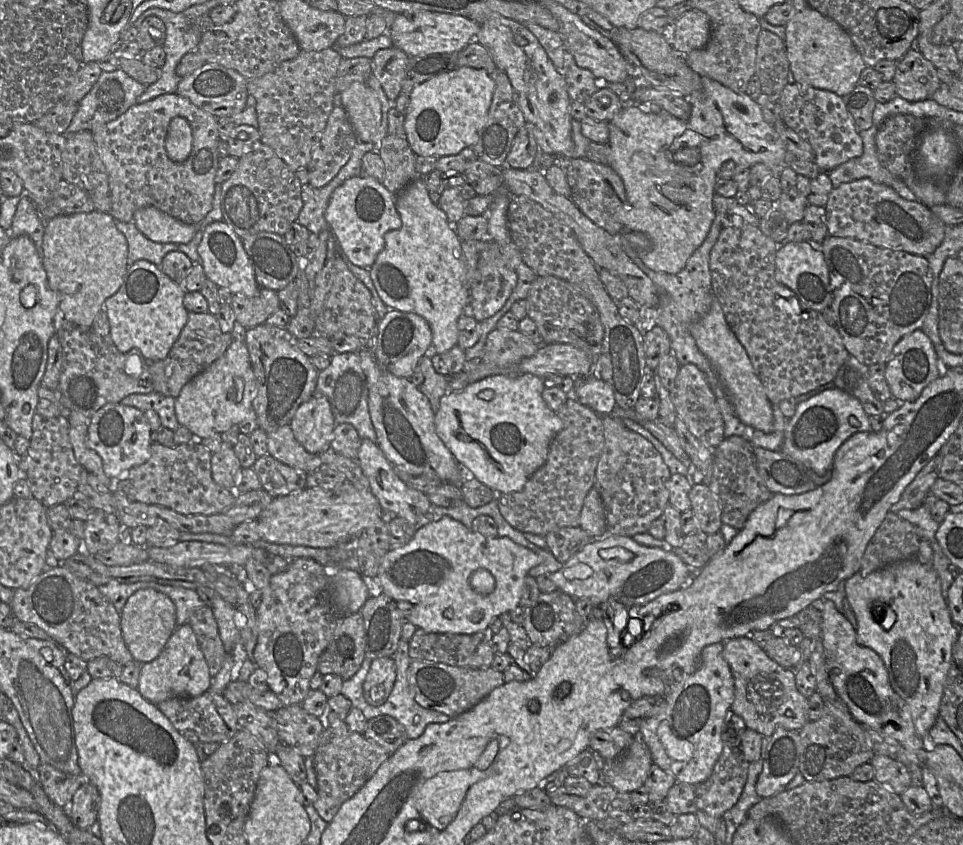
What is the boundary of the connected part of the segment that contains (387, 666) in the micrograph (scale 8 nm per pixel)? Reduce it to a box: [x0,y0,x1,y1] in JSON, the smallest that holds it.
[363,657,396,706]

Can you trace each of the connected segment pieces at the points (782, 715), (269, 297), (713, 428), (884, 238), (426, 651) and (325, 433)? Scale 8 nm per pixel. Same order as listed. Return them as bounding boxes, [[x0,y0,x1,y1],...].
[[722,637,809,738],[231,288,280,329],[670,364,724,447],[825,178,946,257],[408,627,495,669],[290,394,335,454]]

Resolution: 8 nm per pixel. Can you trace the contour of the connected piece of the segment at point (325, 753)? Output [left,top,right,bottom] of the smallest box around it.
[312,721,388,822]

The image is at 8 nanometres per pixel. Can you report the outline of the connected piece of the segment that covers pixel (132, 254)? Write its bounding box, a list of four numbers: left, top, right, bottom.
[116,221,180,267]

